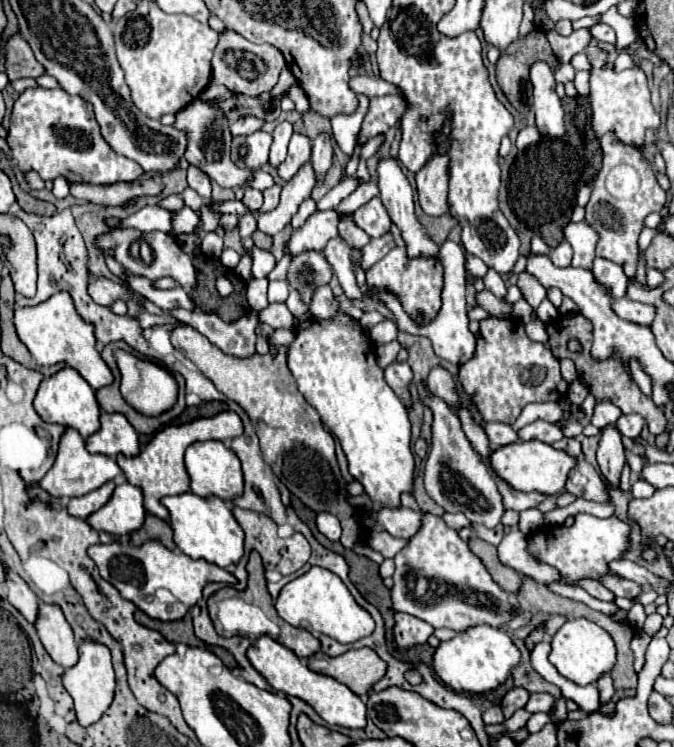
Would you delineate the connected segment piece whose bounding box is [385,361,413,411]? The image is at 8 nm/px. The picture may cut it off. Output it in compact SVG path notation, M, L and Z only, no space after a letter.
M391 363L387 369L385 369L385 379L389 383L389 387L403 399L405 407L411 411L413 407L413 401L411 401L411 393L409 393L409 387L411 387L411 379L413 379L413 371L407 363Z

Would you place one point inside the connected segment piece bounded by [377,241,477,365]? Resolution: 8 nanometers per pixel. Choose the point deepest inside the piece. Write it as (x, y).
(450, 336)

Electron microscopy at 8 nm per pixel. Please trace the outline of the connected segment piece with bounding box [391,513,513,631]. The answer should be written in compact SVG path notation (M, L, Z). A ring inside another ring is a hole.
M425 515L423 519L423 527L419 529L419 533L415 537L411 537L409 545L403 547L397 555L395 555L395 573L393 573L393 589L391 589L391 597L393 597L393 607L395 611L401 613L409 613L415 615L427 623L431 623L433 627L449 627L455 631L465 631L473 625L481 625L487 623L491 627L497 629L505 629L507 621L513 619L511 615L511 603L509 603L509 593L503 591L487 573L485 565L479 561L477 555L471 553L469 545L465 541L461 541L459 533L451 527L447 527L447 523L441 517L435 515ZM423 577L431 583L431 587L427 587L421 595L415 593L417 589L417 579ZM467 595L483 595L487 597L485 605L471 605L465 601Z

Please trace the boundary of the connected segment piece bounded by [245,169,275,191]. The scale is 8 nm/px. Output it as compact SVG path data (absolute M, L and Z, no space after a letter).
M259 169L259 171L255 173L255 177L253 177L253 181L249 181L245 186L255 187L255 189L259 189L259 191L265 191L265 189L269 189L271 185L275 185L273 177L271 177L269 173L265 173L265 171Z

